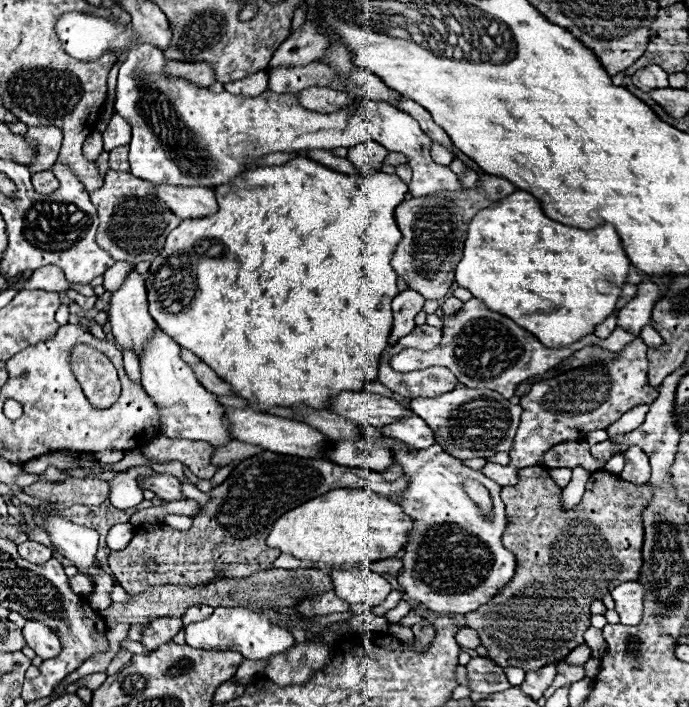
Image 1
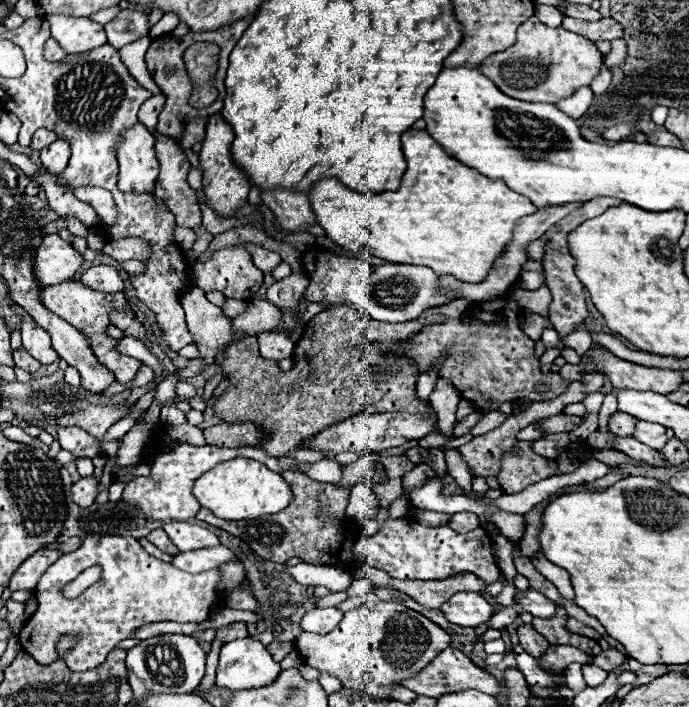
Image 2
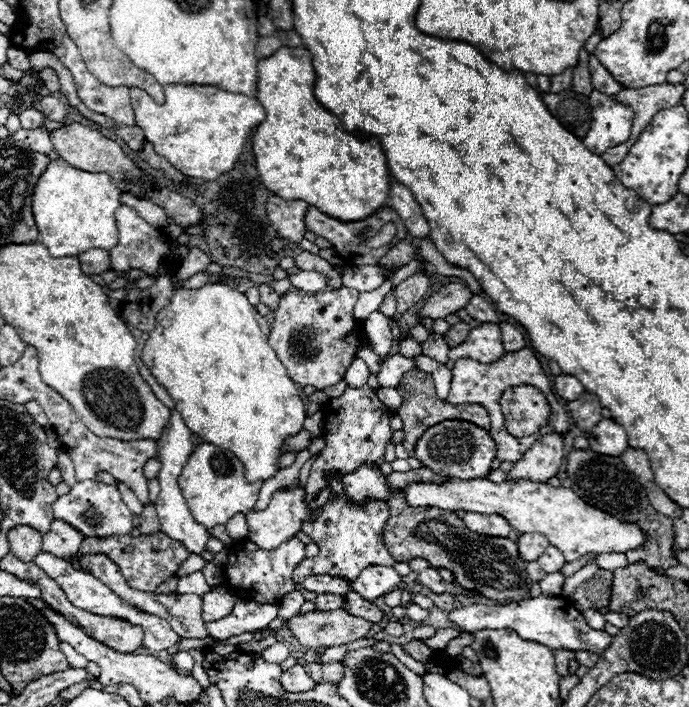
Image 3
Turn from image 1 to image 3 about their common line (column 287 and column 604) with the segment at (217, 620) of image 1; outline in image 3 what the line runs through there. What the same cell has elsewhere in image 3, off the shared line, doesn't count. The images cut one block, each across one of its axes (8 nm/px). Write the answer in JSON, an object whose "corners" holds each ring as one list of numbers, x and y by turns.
{"corners":[[558,596,558,598,528,598,528,600,520,600,520,602,512,602,506,606,484,606,484,604,474,604,474,606,466,606,460,610,452,610,450,612,450,620,456,622,462,630,466,632,476,632,482,628,492,628,492,630,500,630,500,628,512,628,516,630,524,640,534,640,540,642,544,646,550,646,552,650,588,650,594,654,602,654,610,644,612,644,612,636,604,630,594,630,586,624,582,612,578,612,576,608,572,608,572,604,568,604,568,598]]}

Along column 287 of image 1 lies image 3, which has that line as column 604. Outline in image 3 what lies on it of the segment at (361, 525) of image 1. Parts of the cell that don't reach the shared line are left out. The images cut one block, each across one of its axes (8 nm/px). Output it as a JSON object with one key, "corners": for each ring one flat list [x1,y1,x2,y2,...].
{"corners":[[474,478,474,480,446,480,442,484,436,482,410,482,408,486,402,488,404,492,404,500,408,506,412,508,440,508,440,510,464,510,464,512,482,512,482,514,498,514,504,516,508,520,508,524,520,532,540,532,544,536,548,536,550,544,560,548,566,556,566,562,572,562,588,552,626,552,626,550,634,550,644,542,644,534,640,532,640,528,636,528,634,524,624,524,620,520,614,520,614,516,608,516,606,512,600,512,598,508,588,506,582,498,578,498,570,488,554,488,550,484,544,482,528,482,528,480,506,480,502,484,492,482,488,478]]}

